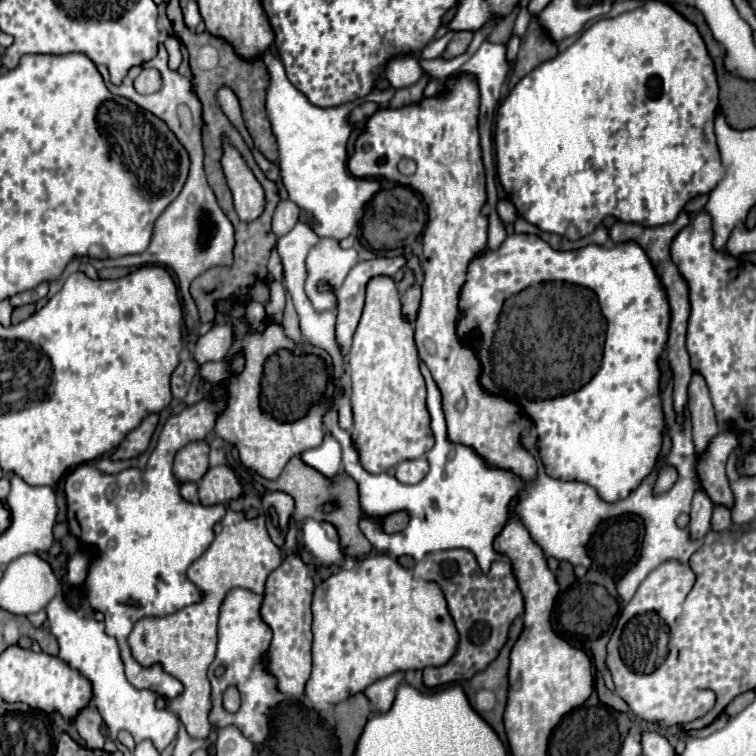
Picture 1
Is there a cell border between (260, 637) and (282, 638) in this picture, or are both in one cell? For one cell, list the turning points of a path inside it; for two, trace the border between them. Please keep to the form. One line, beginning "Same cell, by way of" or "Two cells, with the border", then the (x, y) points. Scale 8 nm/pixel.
Two cells, with the border (260, 610), (260, 615), (263, 617), (264, 623), (267, 623), (268, 627), (271, 627), (272, 630), (272, 642), (270, 648), (268, 649), (268, 665)

